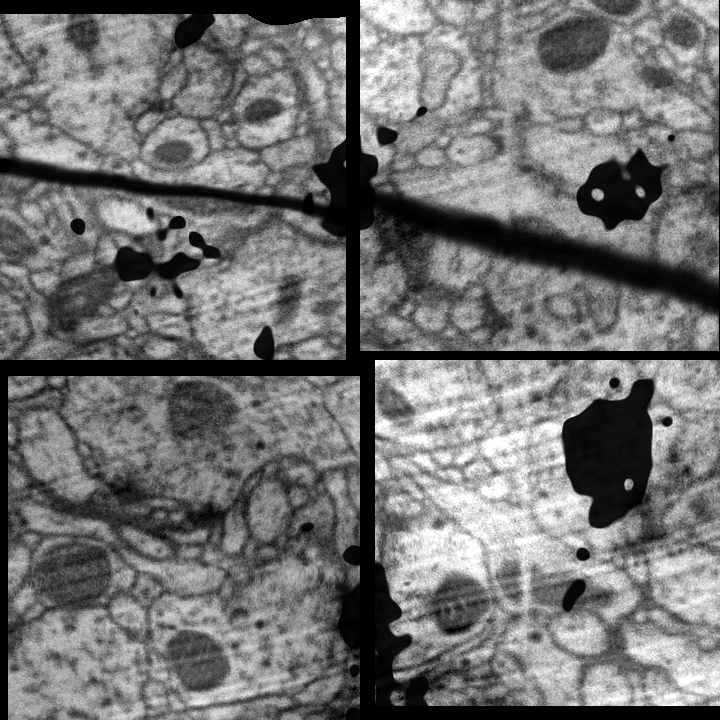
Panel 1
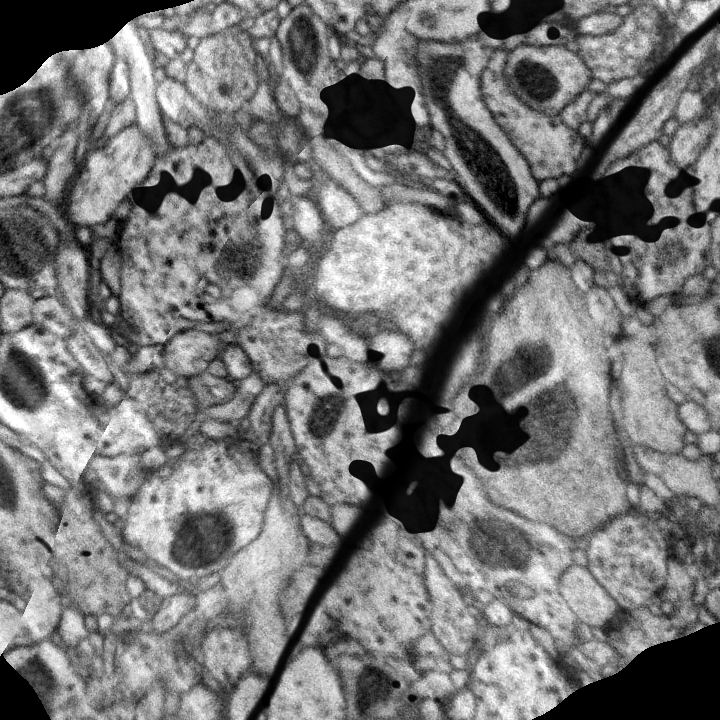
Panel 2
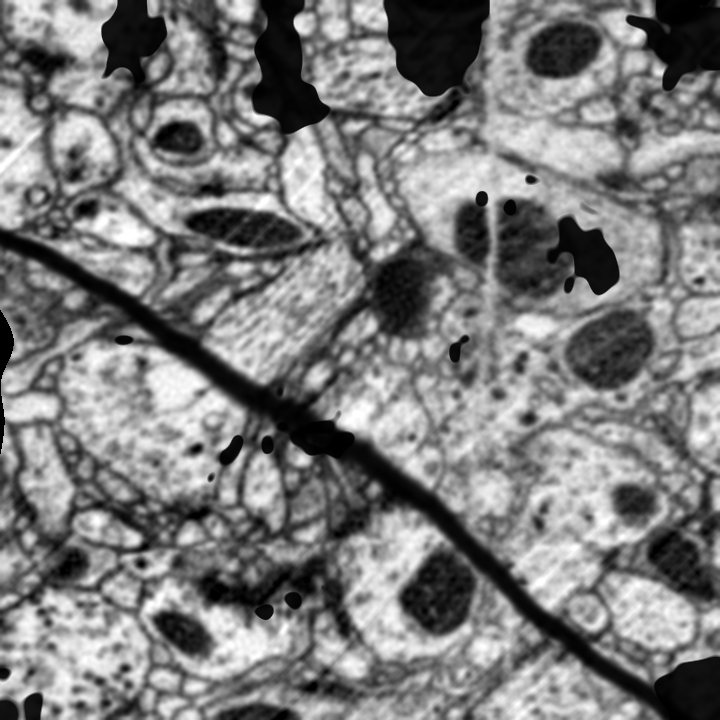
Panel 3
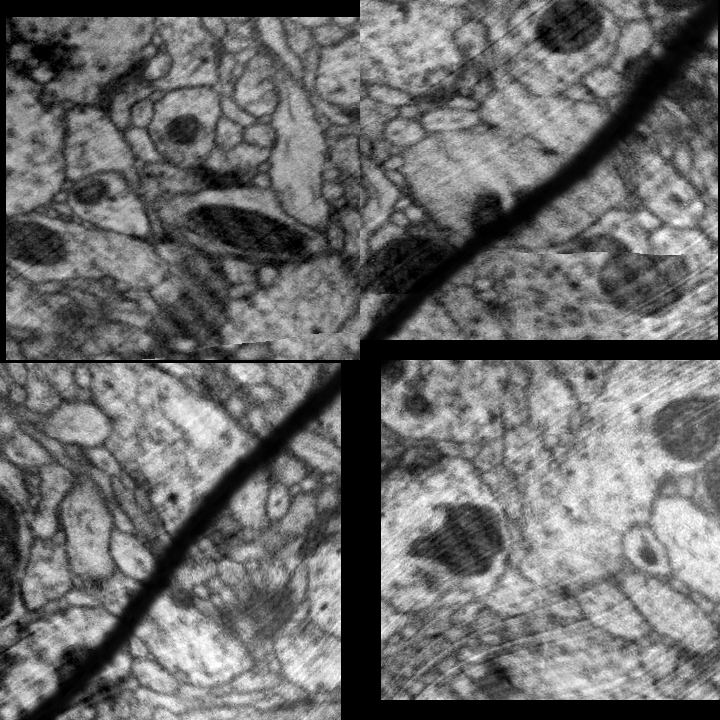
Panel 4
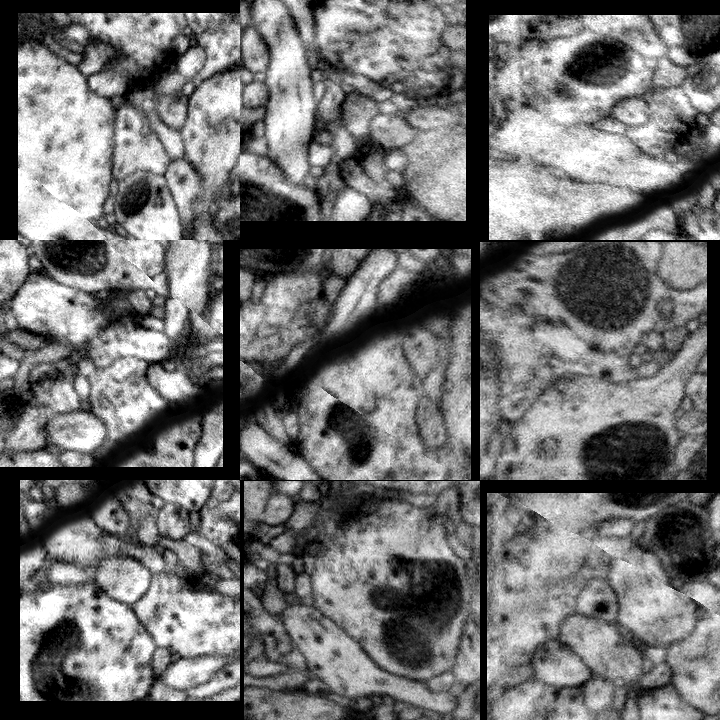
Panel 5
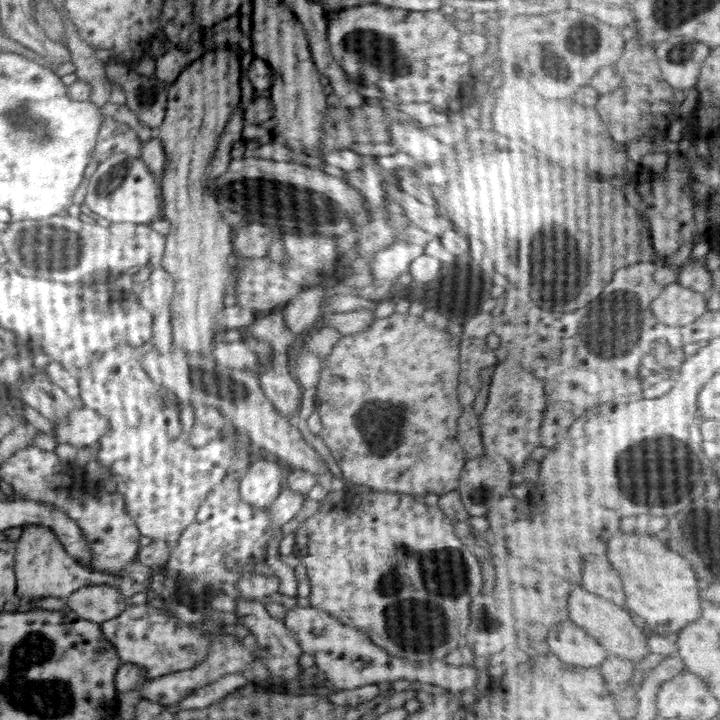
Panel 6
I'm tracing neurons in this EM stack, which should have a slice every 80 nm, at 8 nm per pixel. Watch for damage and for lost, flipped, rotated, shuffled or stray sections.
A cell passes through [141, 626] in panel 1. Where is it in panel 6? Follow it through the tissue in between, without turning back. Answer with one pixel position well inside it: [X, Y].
[98, 603]

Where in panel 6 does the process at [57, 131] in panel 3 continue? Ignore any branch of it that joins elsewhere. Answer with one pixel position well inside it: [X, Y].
[112, 137]

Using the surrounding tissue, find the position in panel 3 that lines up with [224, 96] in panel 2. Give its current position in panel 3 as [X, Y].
[42, 325]

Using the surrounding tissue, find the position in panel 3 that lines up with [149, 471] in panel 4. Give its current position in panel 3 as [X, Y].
[108, 440]

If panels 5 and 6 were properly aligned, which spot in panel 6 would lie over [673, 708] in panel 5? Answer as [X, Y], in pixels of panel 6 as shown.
[688, 699]

